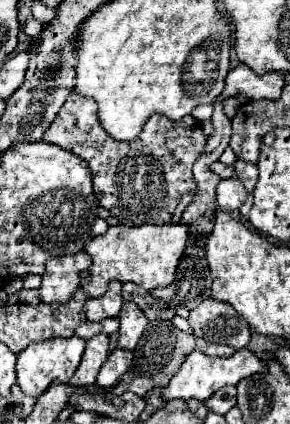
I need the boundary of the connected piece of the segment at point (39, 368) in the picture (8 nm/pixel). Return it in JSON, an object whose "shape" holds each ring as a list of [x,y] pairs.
{"shape":[[[57,337],[49,341],[29,343],[17,357],[17,385],[21,387],[23,393],[37,399],[55,379],[67,383],[73,377],[83,351],[85,351],[85,341],[79,337],[69,337],[69,339]]]}

